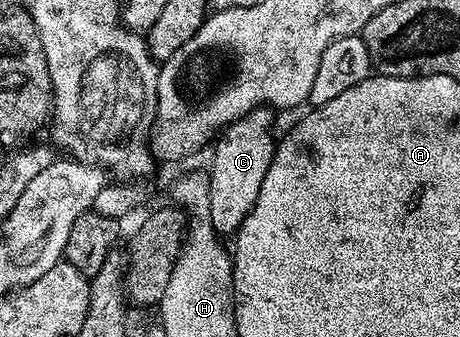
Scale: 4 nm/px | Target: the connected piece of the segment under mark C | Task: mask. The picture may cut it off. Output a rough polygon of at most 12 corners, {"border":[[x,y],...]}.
{"border":[[269,107],[211,147],[208,218],[235,235],[258,198],[278,134]]}

